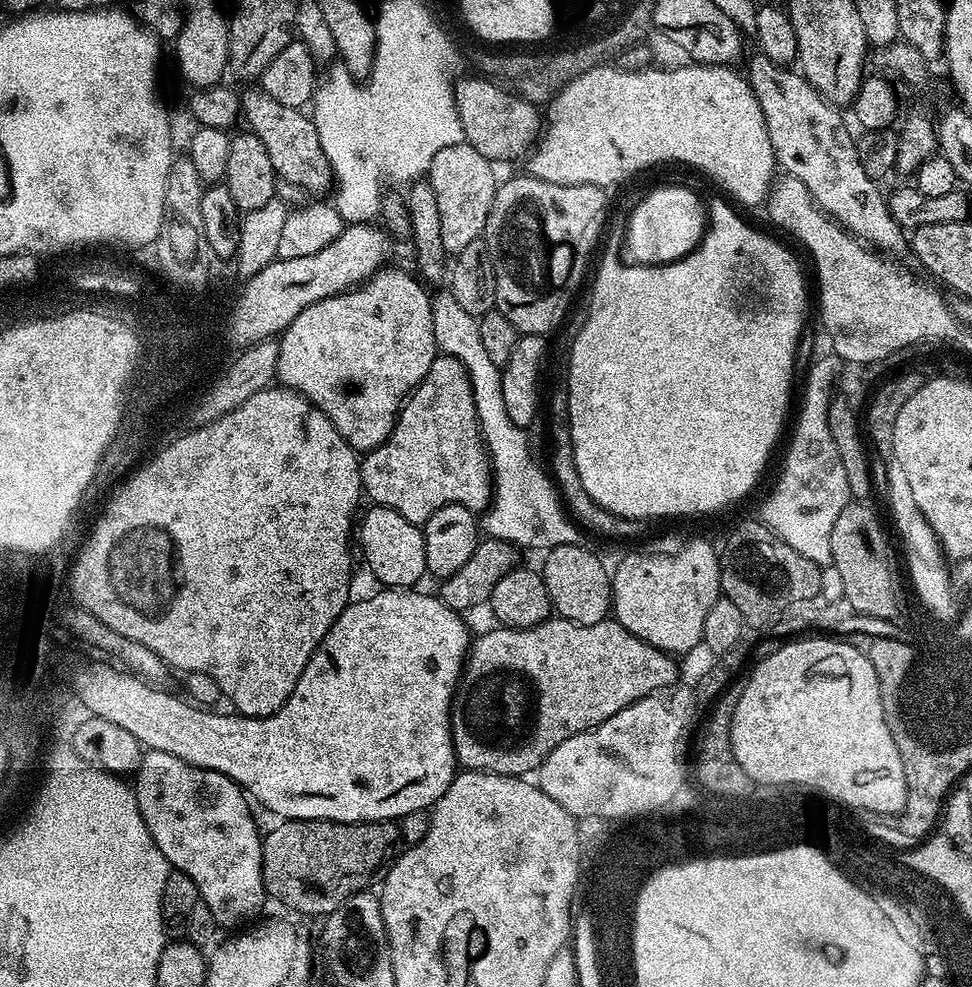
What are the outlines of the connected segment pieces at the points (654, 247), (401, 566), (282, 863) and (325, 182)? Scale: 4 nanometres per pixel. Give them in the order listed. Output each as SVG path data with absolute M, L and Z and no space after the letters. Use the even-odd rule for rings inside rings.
M662 186L650 191L633 210L625 230L630 233L632 250L646 258L646 264L667 264L679 260L686 253L692 252L700 243L701 237L707 229L707 207L699 196L684 186Z
M383 506L369 507L364 521L358 524L358 540L364 551L368 568L388 590L408 590L426 576L426 546L423 531L417 525L406 522L402 514Z
M308 819L277 825L265 833L262 841L265 893L296 912L319 918L365 891L374 872L385 867L401 841L399 825L393 821L346 824Z
M259 87L245 88L248 89L240 92L240 110L243 119L245 121L248 119L247 127L251 133L265 144L275 175L283 183L285 180L286 183L293 184L304 192L324 192L327 188L329 191L334 184L332 167L322 150L318 130L311 115L305 114L299 108L282 106L282 102L270 98L270 94L266 94Z

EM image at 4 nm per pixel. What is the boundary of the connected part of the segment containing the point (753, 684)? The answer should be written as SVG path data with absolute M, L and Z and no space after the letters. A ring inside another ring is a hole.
M792 638L788 641L789 644L784 644L781 648L776 648L752 673L748 676L748 681L743 681L740 697L738 698L738 706L734 706L734 718L732 719L732 733L730 734L730 740L732 741L732 753L734 758L738 758L744 763L744 767L748 767L752 772L752 775L760 776L761 778L790 778L793 782L806 782L815 786L816 791L820 792L826 790L830 800L836 801L840 806L847 806L849 809L852 808L865 808L868 812L877 812L880 818L888 818L884 816L895 817L897 814L903 812L906 806L906 776L903 774L902 758L900 757L898 746L895 745L894 738L890 736L890 730L886 726L886 718L883 714L882 698L879 697L879 680L874 674L874 666L870 666L870 662L865 658L862 653L857 650L854 646L850 646L843 639L841 640L794 640L798 638Z

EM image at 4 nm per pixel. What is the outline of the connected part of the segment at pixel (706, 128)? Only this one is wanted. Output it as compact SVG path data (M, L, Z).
M606 63L578 74L578 78L565 84L547 105L546 123L534 151L527 157L527 171L546 182L566 186L589 184L608 190L611 184L651 164L677 160L713 176L737 205L763 205L774 183L778 165L770 146L764 111L762 106L758 106L752 85L741 73L739 76L735 72L735 67L727 64L684 63L688 64L681 68L649 66L638 72Z

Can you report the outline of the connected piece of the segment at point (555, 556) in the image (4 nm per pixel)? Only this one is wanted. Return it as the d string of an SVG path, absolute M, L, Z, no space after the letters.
M583 543L572 545L560 545L557 548L551 548L543 557L544 568L542 567L542 575L544 577L544 585L550 594L550 602L552 603L555 615L561 620L569 620L575 624L593 624L594 622L602 622L609 619L610 609L612 606L612 578L605 575L602 570L601 563L595 551L583 548Z

